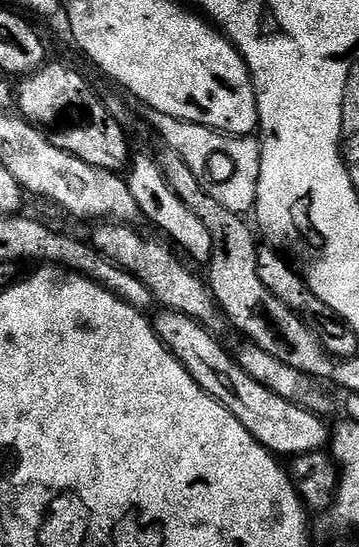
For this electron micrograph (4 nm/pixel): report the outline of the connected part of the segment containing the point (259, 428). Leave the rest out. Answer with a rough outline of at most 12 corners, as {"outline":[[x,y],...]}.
{"outline":[[159,310],[157,338],[205,394],[286,458],[328,421],[265,390],[207,325]]}

